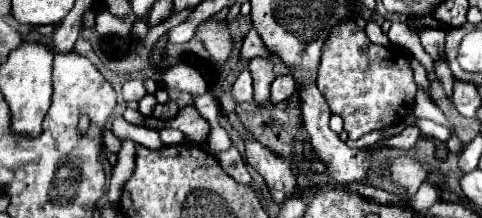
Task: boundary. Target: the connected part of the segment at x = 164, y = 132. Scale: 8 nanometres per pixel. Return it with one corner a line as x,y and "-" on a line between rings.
160,129
160,139
164,145
176,145
176,143
184,143
184,133
178,129

